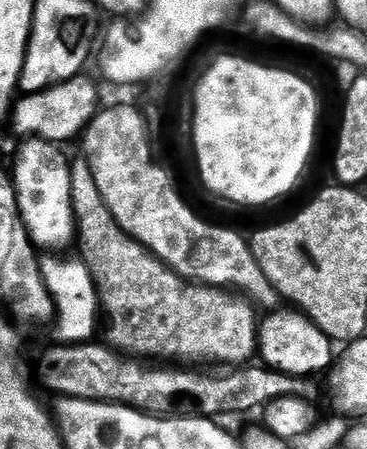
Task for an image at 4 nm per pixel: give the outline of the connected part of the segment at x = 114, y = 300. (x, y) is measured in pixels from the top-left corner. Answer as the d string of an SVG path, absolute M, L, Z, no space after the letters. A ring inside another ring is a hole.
M78 158L78 161L75 159L73 163L71 163L70 177L72 178L72 210L74 211L74 223L76 225L76 244L77 244L77 247L79 246L82 247L82 253L80 253L80 259L82 263L86 265L87 270L90 271L90 277L92 277L92 279L94 280L94 286L98 293L98 306L100 309L100 316L103 321L106 319L106 337L104 337L104 340L105 340L105 343L109 345L109 347L113 348L114 351L119 354L129 354L131 357L134 357L134 358L146 358L142 356L159 356L159 358L162 359L159 361L162 361L162 362L180 362L176 360L183 360L183 362L186 363L183 365L186 365L186 366L206 366L202 364L230 364L226 366L242 366L242 365L245 365L247 362L253 361L250 359L252 358L255 359L255 356L258 350L258 326L260 323L260 316L259 316L259 313L257 314L254 313L255 305L251 303L251 301L247 299L245 295L235 294L233 291L227 290L225 287L222 287L222 286L211 286L209 284L199 284L192 280L185 280L183 276L181 276L180 274L176 274L172 269L170 269L169 266L165 264L165 262L163 262L162 260L159 260L157 256L152 255L152 253L149 252L146 249L146 247L144 247L143 244L133 240L133 238L131 238L126 233L126 231L124 231L124 229L122 229L121 226L117 222L115 222L115 220L112 218L112 214L108 210L108 206L104 202L104 198L100 194L100 190L98 189L98 187L96 186L96 178L92 178L92 170L88 166L88 162L86 161L85 158Z

